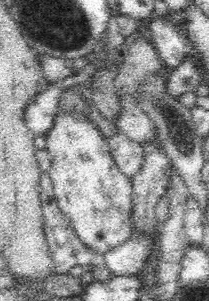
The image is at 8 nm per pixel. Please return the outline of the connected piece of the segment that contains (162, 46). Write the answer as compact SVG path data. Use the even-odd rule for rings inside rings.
M152 16L152 19L148 27L151 45L156 47L160 60L167 66L179 66L185 56L192 54L186 34L181 34L171 22L165 22L161 17Z

